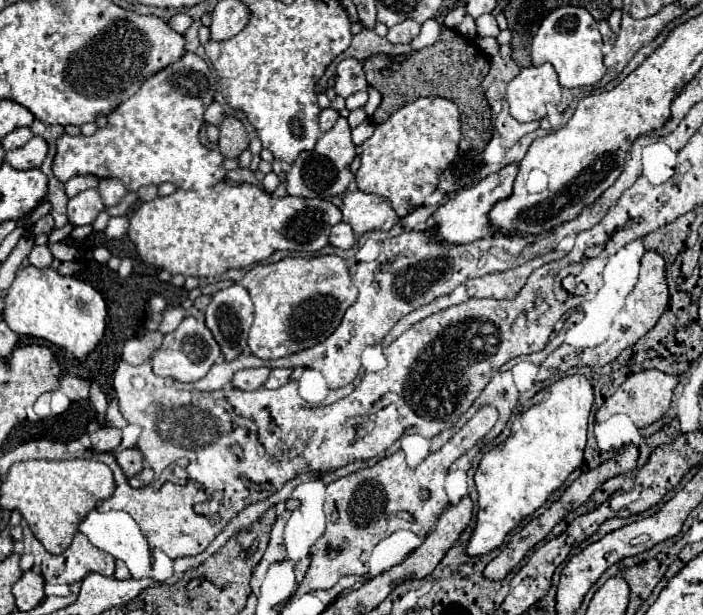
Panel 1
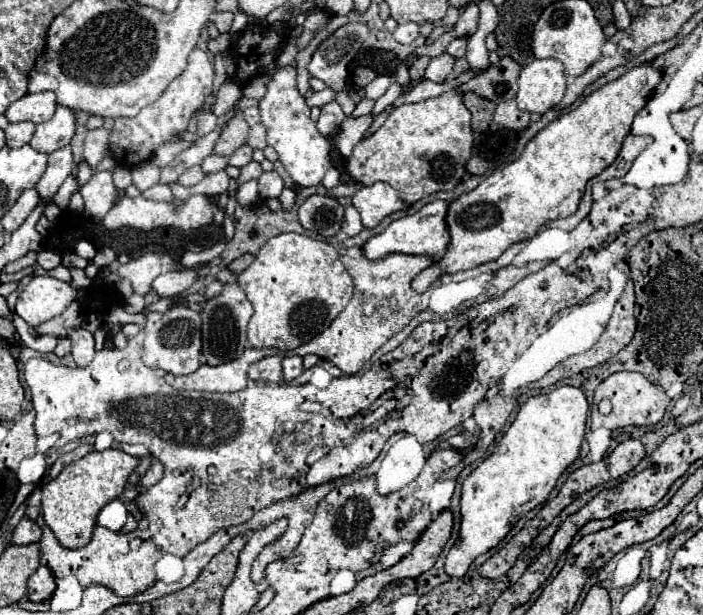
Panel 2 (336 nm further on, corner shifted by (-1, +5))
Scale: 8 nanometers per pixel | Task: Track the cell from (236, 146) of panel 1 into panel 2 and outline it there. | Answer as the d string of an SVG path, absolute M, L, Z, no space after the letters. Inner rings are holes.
M235 116L223 128L213 152L219 156L231 156L239 146L247 142L247 136L249 136L249 124L241 116Z

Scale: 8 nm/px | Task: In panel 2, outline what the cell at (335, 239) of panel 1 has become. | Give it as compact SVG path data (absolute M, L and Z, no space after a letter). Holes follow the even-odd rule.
M347 206L345 208L345 220L343 220L343 226L341 226L343 236L357 236L361 230L363 230L363 224L361 224L359 212L353 206Z

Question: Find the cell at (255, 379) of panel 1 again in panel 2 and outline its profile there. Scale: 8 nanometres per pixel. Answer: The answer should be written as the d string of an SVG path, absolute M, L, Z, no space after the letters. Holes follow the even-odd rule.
M267 356L255 364L249 366L249 378L251 380L263 380L263 382L281 382L283 370L281 370L281 356Z

